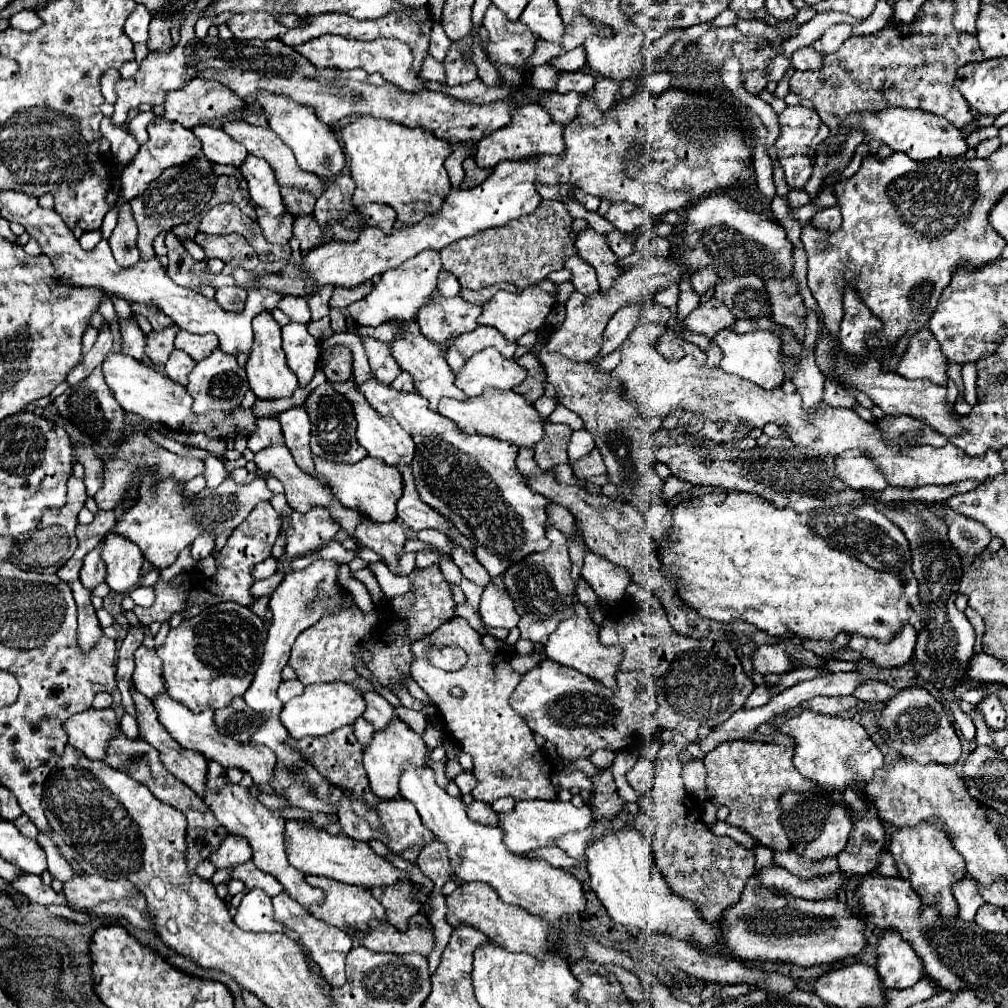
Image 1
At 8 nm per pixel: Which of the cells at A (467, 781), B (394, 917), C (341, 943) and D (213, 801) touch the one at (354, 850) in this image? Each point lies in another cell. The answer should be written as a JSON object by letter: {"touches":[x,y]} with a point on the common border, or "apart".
{"A":"apart","B":{"touches":[393,885]},"C":"apart","D":{"touches":[287,855]}}

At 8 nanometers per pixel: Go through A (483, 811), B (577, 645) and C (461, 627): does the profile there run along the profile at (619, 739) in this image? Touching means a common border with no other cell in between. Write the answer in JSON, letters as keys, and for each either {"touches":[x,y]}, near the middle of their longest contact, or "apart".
{"A":"apart","B":{"touches":[585,673]},"C":{"touches":[517,711]}}

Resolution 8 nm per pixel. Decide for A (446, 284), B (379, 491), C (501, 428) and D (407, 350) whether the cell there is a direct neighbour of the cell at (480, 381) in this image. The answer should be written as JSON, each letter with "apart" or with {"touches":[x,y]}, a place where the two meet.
{"A":"apart","B":"apart","C":{"touches":[492,388]},"D":{"touches":[459,388]}}

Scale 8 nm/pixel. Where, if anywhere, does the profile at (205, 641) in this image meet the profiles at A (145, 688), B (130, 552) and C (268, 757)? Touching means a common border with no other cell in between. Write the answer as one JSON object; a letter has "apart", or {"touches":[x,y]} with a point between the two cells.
{"A":{"touches":[161,669]},"B":"apart","C":{"touches":[185,705]}}

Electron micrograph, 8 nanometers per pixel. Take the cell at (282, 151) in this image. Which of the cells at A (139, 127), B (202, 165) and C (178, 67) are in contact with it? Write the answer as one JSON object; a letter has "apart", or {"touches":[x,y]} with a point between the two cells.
{"A":"apart","B":"apart","C":"apart"}

